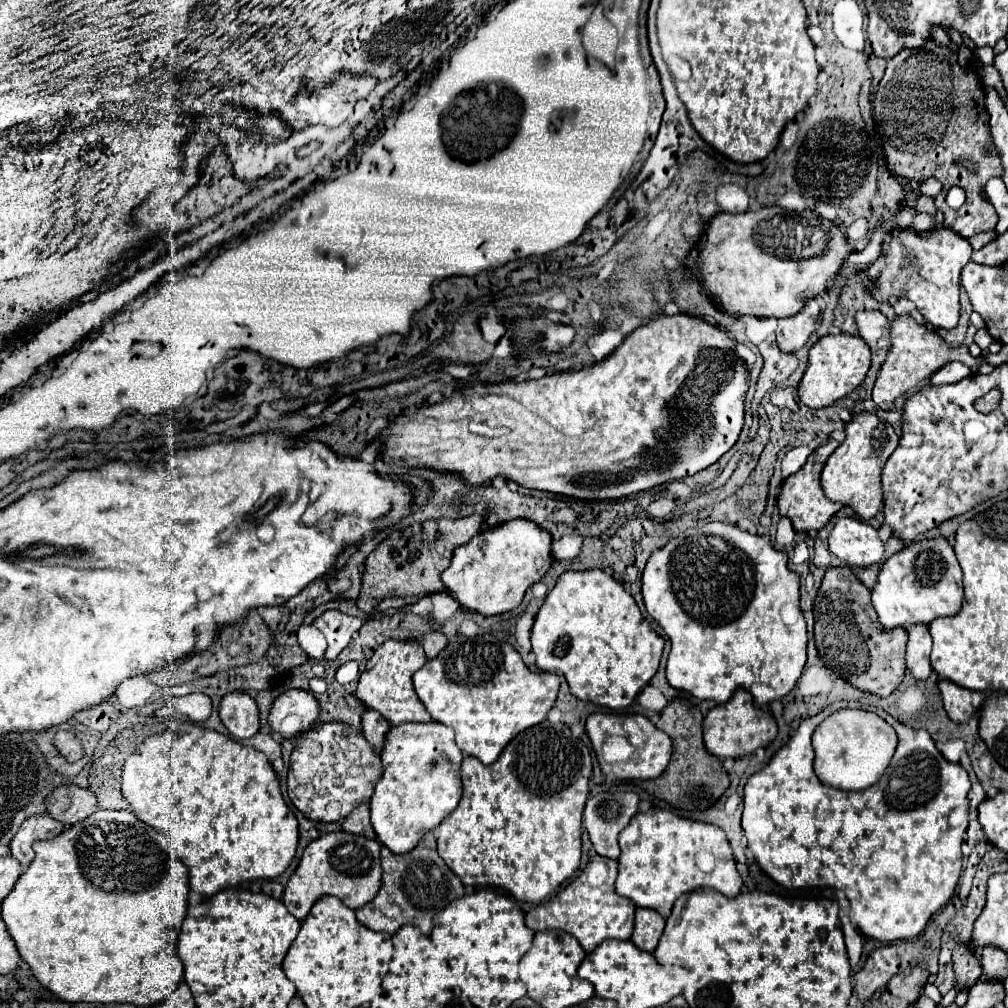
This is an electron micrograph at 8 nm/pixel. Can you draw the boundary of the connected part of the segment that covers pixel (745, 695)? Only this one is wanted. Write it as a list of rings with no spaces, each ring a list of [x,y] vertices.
[[[738,689],[730,701],[726,701],[724,705],[716,705],[704,717],[704,745],[708,753],[716,755],[718,759],[726,759],[726,757],[738,759],[750,755],[758,747],[766,747],[768,743],[772,743],[776,733],[778,727],[772,713],[756,707],[752,695],[746,689]]]

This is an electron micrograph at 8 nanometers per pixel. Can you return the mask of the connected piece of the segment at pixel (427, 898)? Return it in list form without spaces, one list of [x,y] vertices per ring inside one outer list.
[[[428,831],[420,843],[404,855],[396,855],[382,847],[382,887],[378,895],[364,907],[358,909],[358,921],[372,931],[384,931],[394,935],[402,925],[416,925],[424,935],[432,931],[432,917],[448,905],[452,899],[464,895],[462,881],[446,867],[436,853],[436,837]]]

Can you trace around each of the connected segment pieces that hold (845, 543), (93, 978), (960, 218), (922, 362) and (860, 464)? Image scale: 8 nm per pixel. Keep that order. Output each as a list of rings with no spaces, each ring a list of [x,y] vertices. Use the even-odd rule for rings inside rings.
[[[842,517],[828,537],[830,551],[850,567],[870,567],[884,559],[884,543],[872,525],[854,517]]]
[[[96,811],[82,823],[76,823],[68,829],[64,829],[60,835],[48,841],[36,841],[34,843],[34,861],[28,865],[28,869],[20,875],[16,887],[2,903],[2,919],[8,927],[10,937],[14,939],[22,959],[30,965],[34,977],[50,989],[56,997],[62,1001],[78,1003],[134,1003],[138,1007],[156,1005],[184,981],[184,967],[178,951],[176,951],[176,939],[180,935],[182,921],[186,917],[188,907],[188,867],[170,851],[166,851],[166,837],[162,837],[156,829],[142,823],[132,811]]]
[[[928,41],[926,47],[916,51],[900,51],[892,57],[874,95],[874,121],[888,169],[906,179],[936,177],[942,183],[942,191],[934,203],[944,213],[944,225],[966,239],[980,231],[992,231],[998,223],[992,203],[980,199],[980,187],[990,177],[1000,177],[1000,159],[988,135],[988,119],[984,89],[976,69],[960,67],[956,51],[952,47],[938,47],[936,41]],[[986,147],[992,149],[992,155],[984,153]],[[962,157],[976,161],[978,173],[956,167],[956,159]],[[950,187],[966,191],[966,201],[960,209],[946,205]]]
[[[904,313],[904,315],[896,315],[894,321],[890,323],[890,351],[888,351],[888,357],[886,361],[882,363],[880,371],[878,371],[878,379],[876,379],[876,385],[872,389],[872,399],[878,407],[882,409],[892,409],[894,407],[894,401],[896,397],[908,393],[910,389],[914,389],[924,377],[936,373],[940,367],[944,367],[946,363],[950,361],[960,361],[968,367],[980,363],[982,359],[980,357],[970,357],[968,353],[968,347],[962,345],[962,347],[956,347],[956,349],[950,349],[940,337],[936,331],[928,329],[926,325],[922,323],[916,323],[912,319],[912,315]]]
[[[858,413],[846,423],[846,439],[828,457],[822,469],[822,489],[828,499],[852,507],[864,521],[872,519],[882,507],[882,485],[880,475],[884,463],[898,447],[898,435],[892,425],[878,415]]]

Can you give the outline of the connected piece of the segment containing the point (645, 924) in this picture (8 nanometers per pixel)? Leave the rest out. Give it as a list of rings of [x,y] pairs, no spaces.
[[[638,907],[636,921],[634,921],[634,933],[630,937],[634,941],[634,945],[640,947],[642,951],[652,953],[656,949],[662,933],[664,933],[664,919],[652,909]]]

